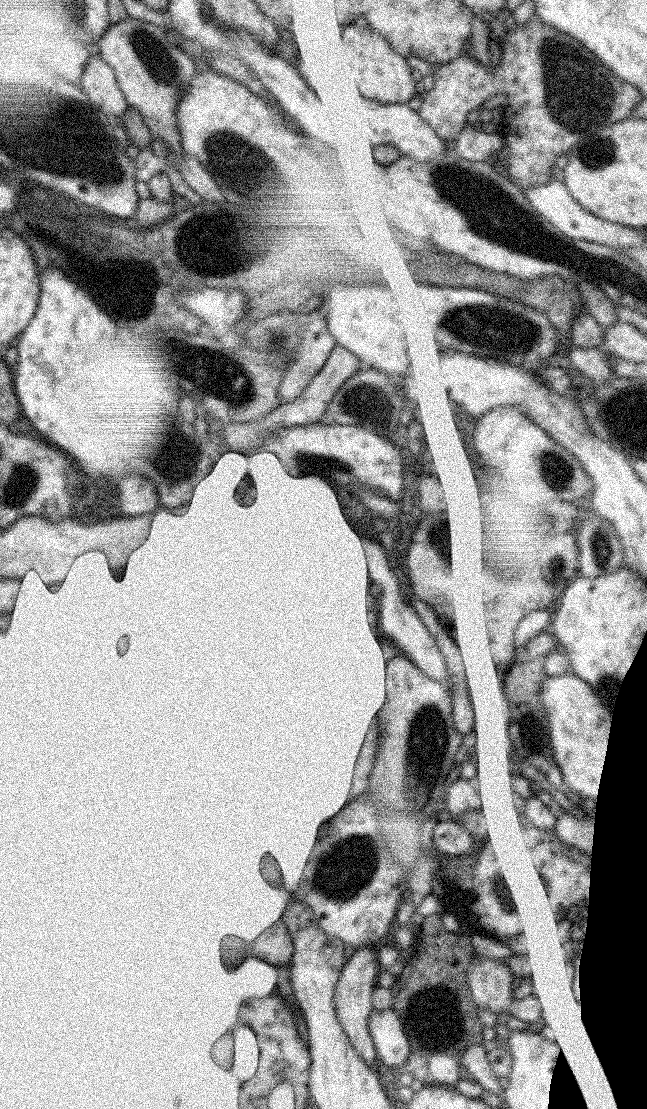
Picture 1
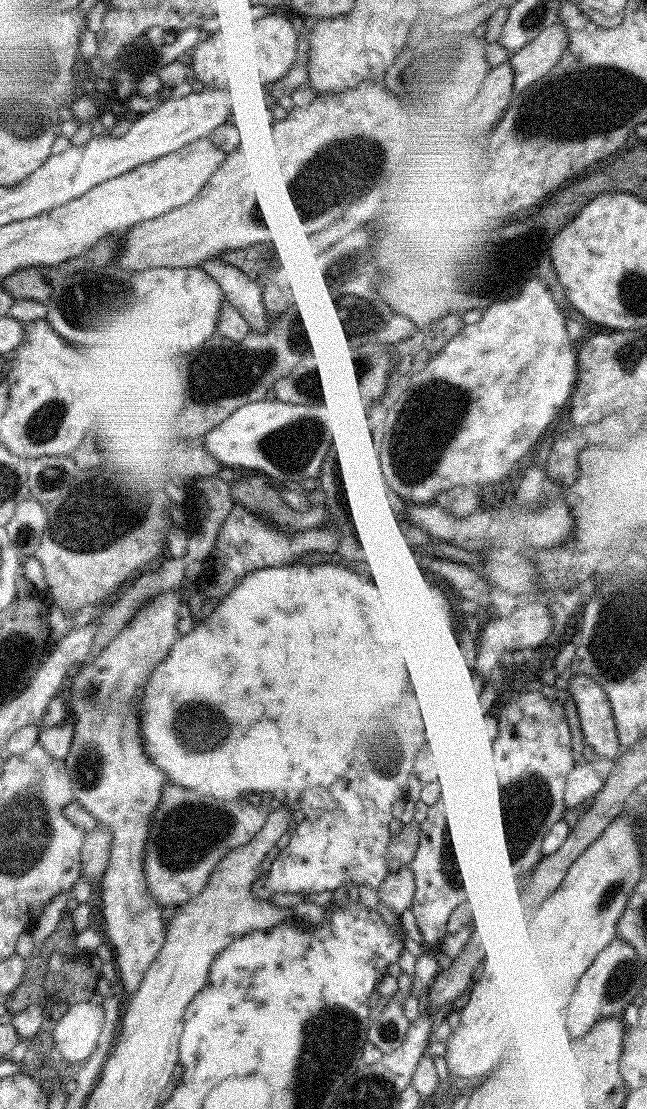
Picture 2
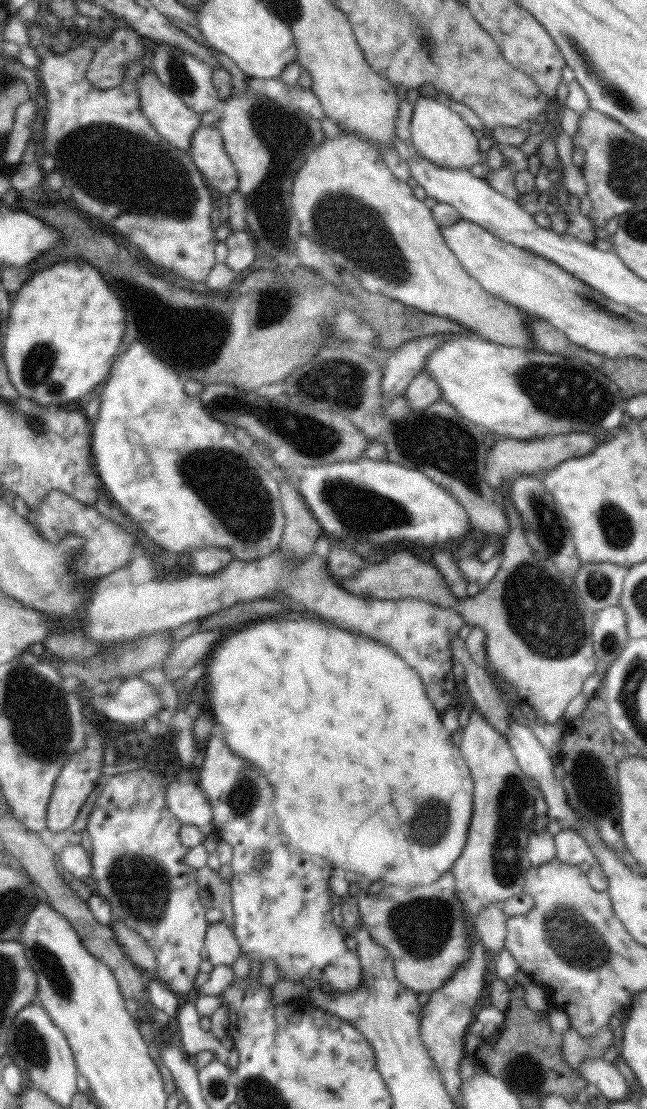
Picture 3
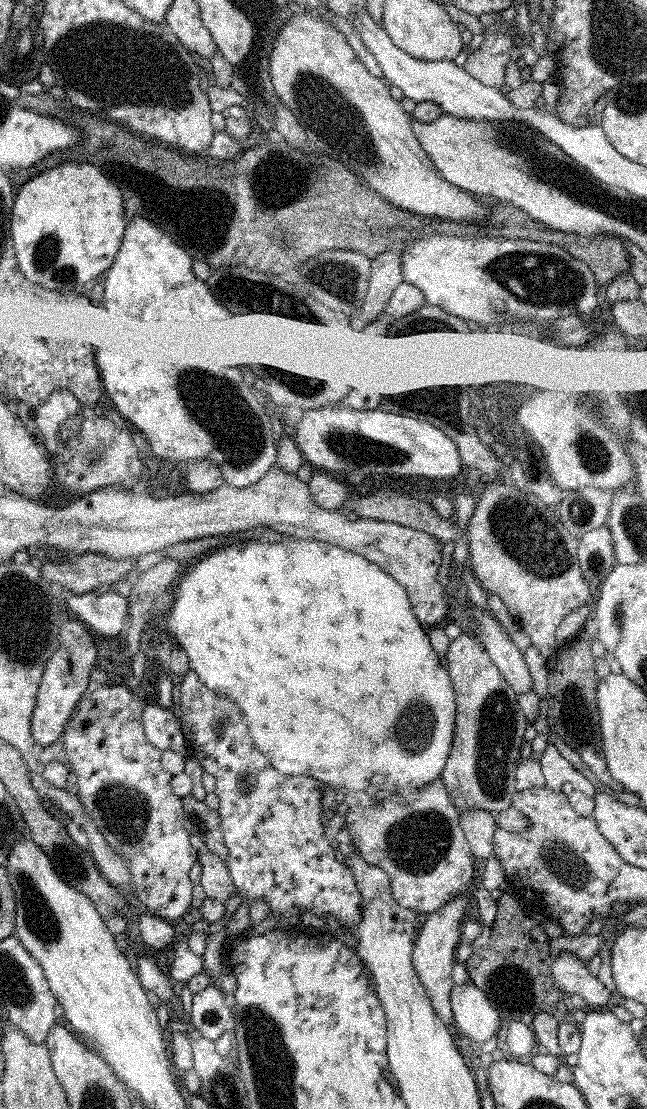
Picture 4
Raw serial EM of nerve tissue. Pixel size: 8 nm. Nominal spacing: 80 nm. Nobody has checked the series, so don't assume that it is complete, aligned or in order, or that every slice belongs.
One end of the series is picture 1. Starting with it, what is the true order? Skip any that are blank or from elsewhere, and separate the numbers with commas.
1, 4, 3, 2

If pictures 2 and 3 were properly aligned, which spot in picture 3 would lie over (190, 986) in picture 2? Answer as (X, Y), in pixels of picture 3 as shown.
(394, 1074)

